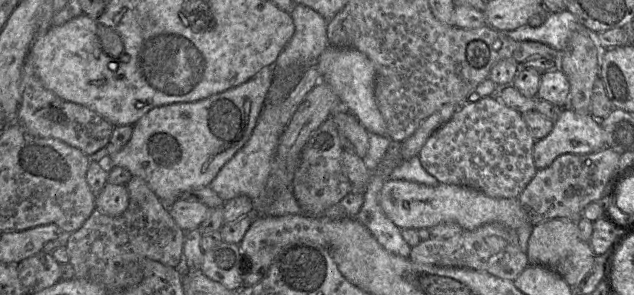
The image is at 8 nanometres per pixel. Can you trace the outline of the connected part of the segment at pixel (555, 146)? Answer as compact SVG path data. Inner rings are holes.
M566 106L554 121L552 131L535 141L534 163L539 170L551 165L562 154L589 154L605 146L605 133L600 121L590 113L579 113Z

